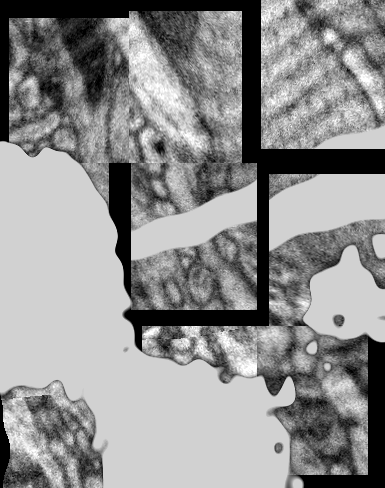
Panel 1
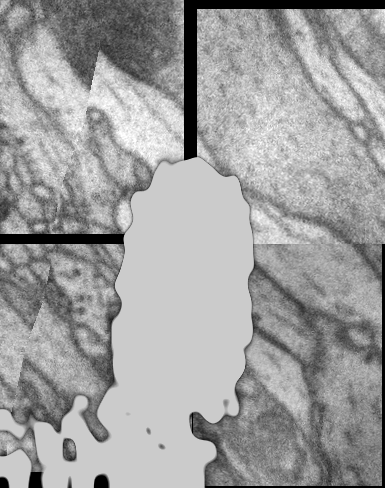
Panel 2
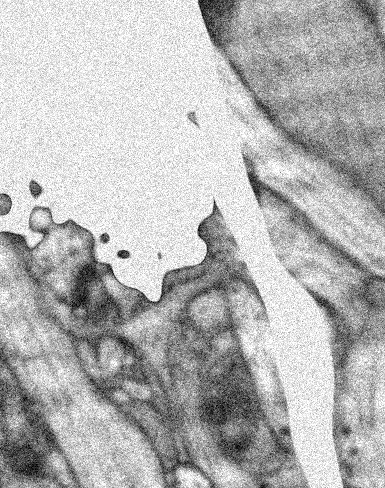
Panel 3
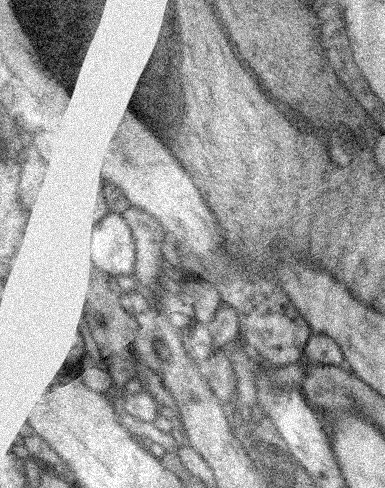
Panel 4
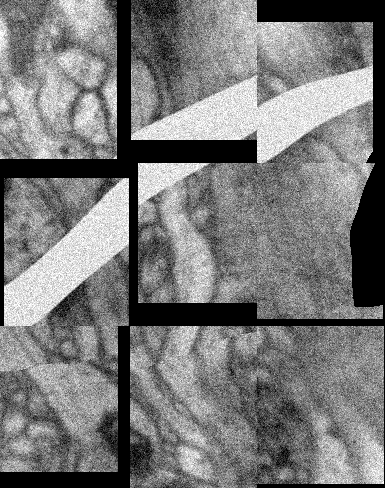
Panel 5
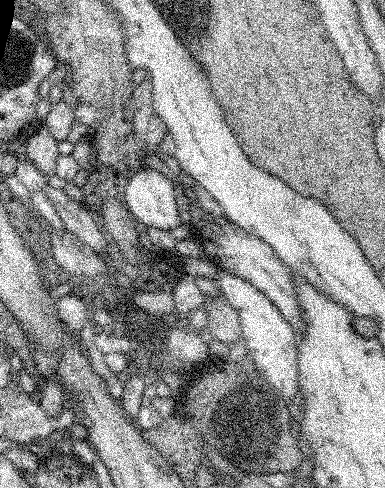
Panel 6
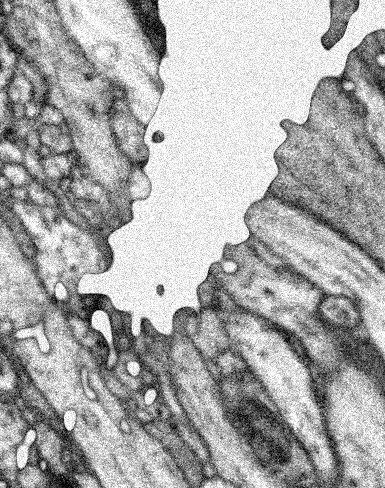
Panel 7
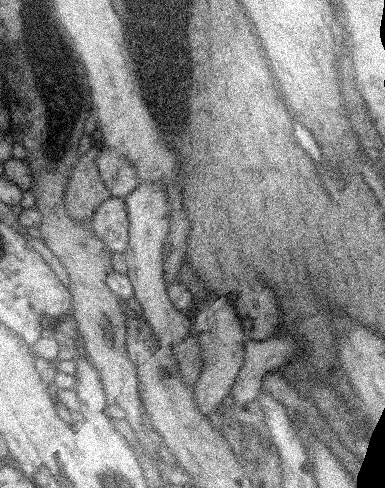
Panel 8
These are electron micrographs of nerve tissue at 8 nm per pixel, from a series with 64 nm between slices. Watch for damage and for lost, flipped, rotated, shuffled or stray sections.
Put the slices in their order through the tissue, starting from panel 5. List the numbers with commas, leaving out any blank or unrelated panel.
5, 8, 1, 4, 7, 3, 2, 6

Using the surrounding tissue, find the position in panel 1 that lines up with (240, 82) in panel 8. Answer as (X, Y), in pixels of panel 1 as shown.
(271, 29)

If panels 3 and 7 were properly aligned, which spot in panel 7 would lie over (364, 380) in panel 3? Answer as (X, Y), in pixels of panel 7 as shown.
(345, 409)

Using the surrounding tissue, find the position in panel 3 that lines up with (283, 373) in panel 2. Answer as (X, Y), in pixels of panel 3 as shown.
(260, 330)

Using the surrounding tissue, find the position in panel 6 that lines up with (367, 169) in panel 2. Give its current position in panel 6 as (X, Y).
(365, 158)

